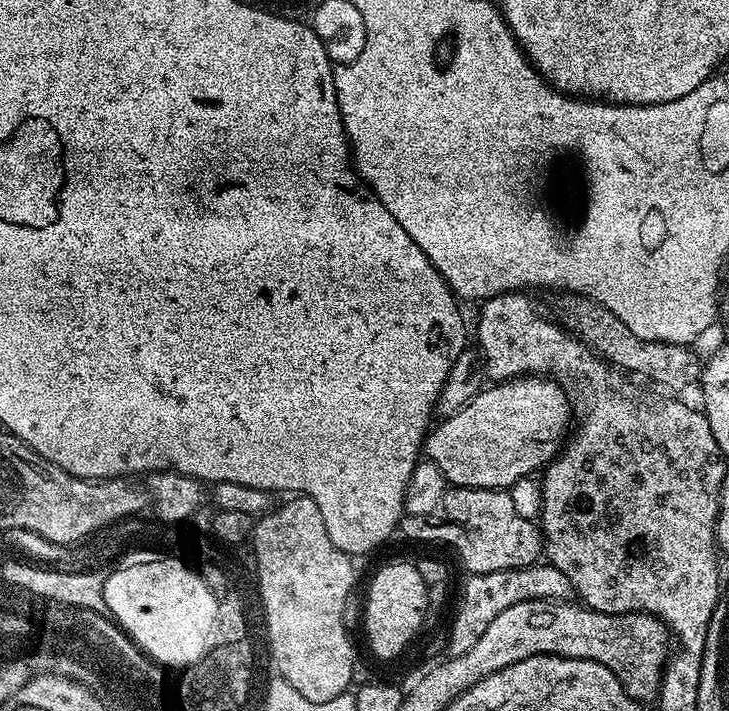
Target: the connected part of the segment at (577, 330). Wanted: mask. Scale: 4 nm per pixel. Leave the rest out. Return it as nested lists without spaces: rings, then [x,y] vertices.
[[[575,294],[564,299],[556,314],[559,323],[613,367],[630,374],[636,372],[672,390],[682,390],[699,379],[700,357],[691,347],[640,339],[616,314],[596,300]]]

